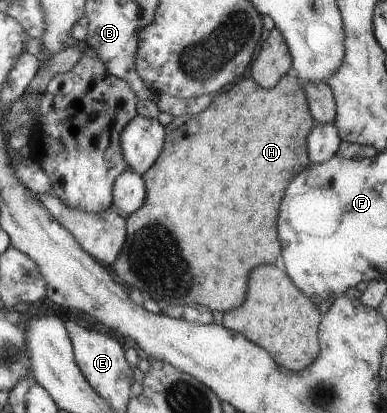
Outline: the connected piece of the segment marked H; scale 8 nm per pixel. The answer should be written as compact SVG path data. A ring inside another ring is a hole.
M284 73L274 87L262 88L252 78L241 79L228 88L228 91L220 93L202 113L198 115L182 114L174 116L172 120L165 125L166 137L162 145L162 151L154 160L154 163L141 174L145 183L144 203L131 214L128 214L126 221L126 239L122 243L120 253L116 261L109 267L110 272L120 277L126 285L142 291L147 296L147 304L156 311L162 311L167 305L172 306L193 306L204 305L210 311L220 311L224 313L229 309L238 307L244 300L246 291L246 273L256 267L258 263L274 264L278 255L280 255L280 245L276 239L276 211L280 197L286 189L286 185L294 179L302 167L309 164L307 156L306 137L313 126L313 118L308 109L308 101L302 89L302 82L292 75ZM192 121L196 123L196 131L188 131L186 123Z

